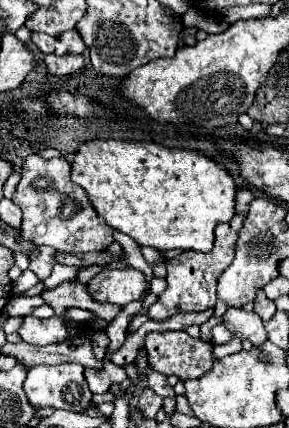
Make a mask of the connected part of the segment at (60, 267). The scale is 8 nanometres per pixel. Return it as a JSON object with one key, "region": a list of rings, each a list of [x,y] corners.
{"region":[[[55,264],[53,266],[53,272],[51,272],[51,276],[43,282],[43,286],[45,286],[45,290],[53,290],[53,288],[57,288],[59,284],[63,284],[63,282],[71,282],[71,280],[75,280],[77,278],[77,274],[79,274],[79,266],[67,266],[67,264]]]}

